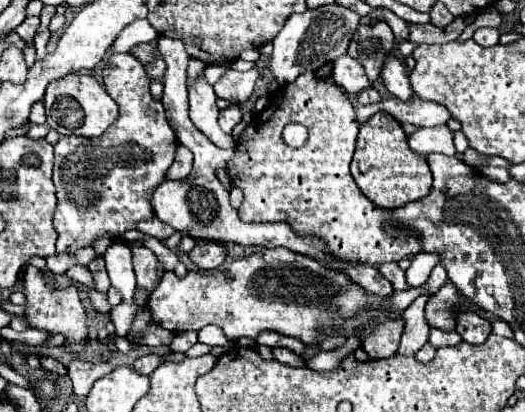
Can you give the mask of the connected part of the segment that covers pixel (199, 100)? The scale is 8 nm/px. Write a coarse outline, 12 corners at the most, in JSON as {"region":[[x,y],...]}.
{"region":[[204,73],[188,88],[189,116],[214,145],[232,139],[218,125],[216,95]]}

